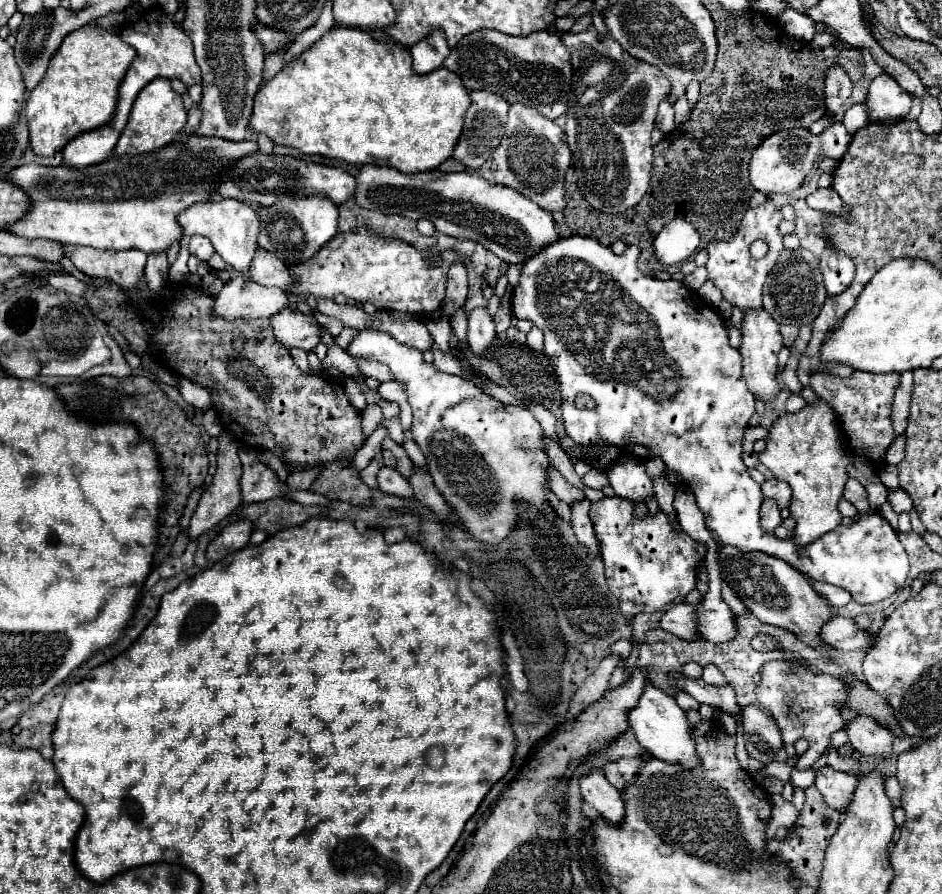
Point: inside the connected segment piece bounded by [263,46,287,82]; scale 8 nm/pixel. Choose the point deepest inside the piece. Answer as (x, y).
(274, 62)

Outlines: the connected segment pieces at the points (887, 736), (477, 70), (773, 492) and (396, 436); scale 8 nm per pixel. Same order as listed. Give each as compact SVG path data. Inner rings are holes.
M857 714L849 722L845 722L843 728L849 736L849 744L855 752L865 756L889 756L893 734L889 730L883 730L881 724L877 724L867 714Z
M477 30L459 40L459 46L451 48L445 68L455 72L465 88L491 90L509 104L525 104L539 110L545 118L555 120L567 112L567 100L571 92L571 54L563 46L561 36L553 30L539 30L527 38L507 36L499 30Z
M777 478L765 480L761 486L761 492L763 492L763 500L775 500L779 508L787 508L791 502L791 488Z
M383 420L387 430L389 430L389 436L397 442L397 444L403 444L403 428L399 424L399 420Z

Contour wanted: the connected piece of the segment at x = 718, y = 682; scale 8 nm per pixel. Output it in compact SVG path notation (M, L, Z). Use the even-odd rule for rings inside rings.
M703 666L703 676L701 676L707 684L713 686L723 686L727 684L727 680L723 678L723 674L719 674L719 666Z

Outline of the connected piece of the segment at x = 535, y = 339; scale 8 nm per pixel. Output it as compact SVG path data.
M533 326L533 328L529 330L529 334L527 334L527 344L529 344L533 350L541 352L541 350L543 350L543 330L539 330L537 326Z

